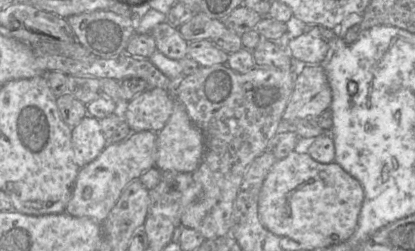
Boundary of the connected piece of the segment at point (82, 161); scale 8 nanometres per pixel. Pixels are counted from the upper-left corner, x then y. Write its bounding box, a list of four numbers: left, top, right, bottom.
[72,114,107,168]

